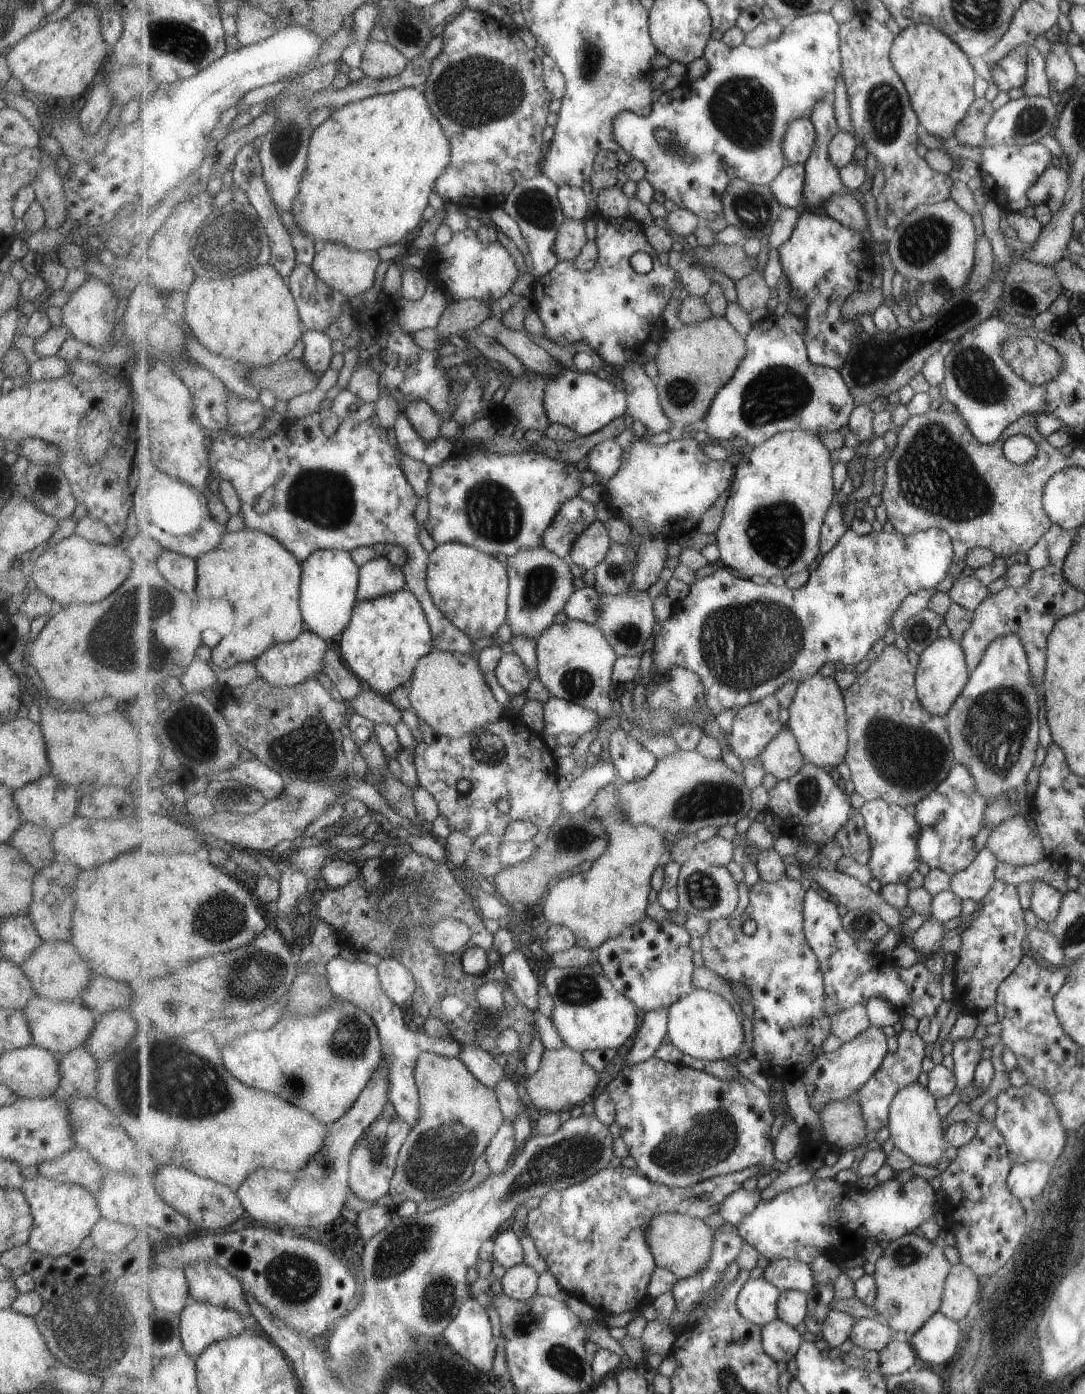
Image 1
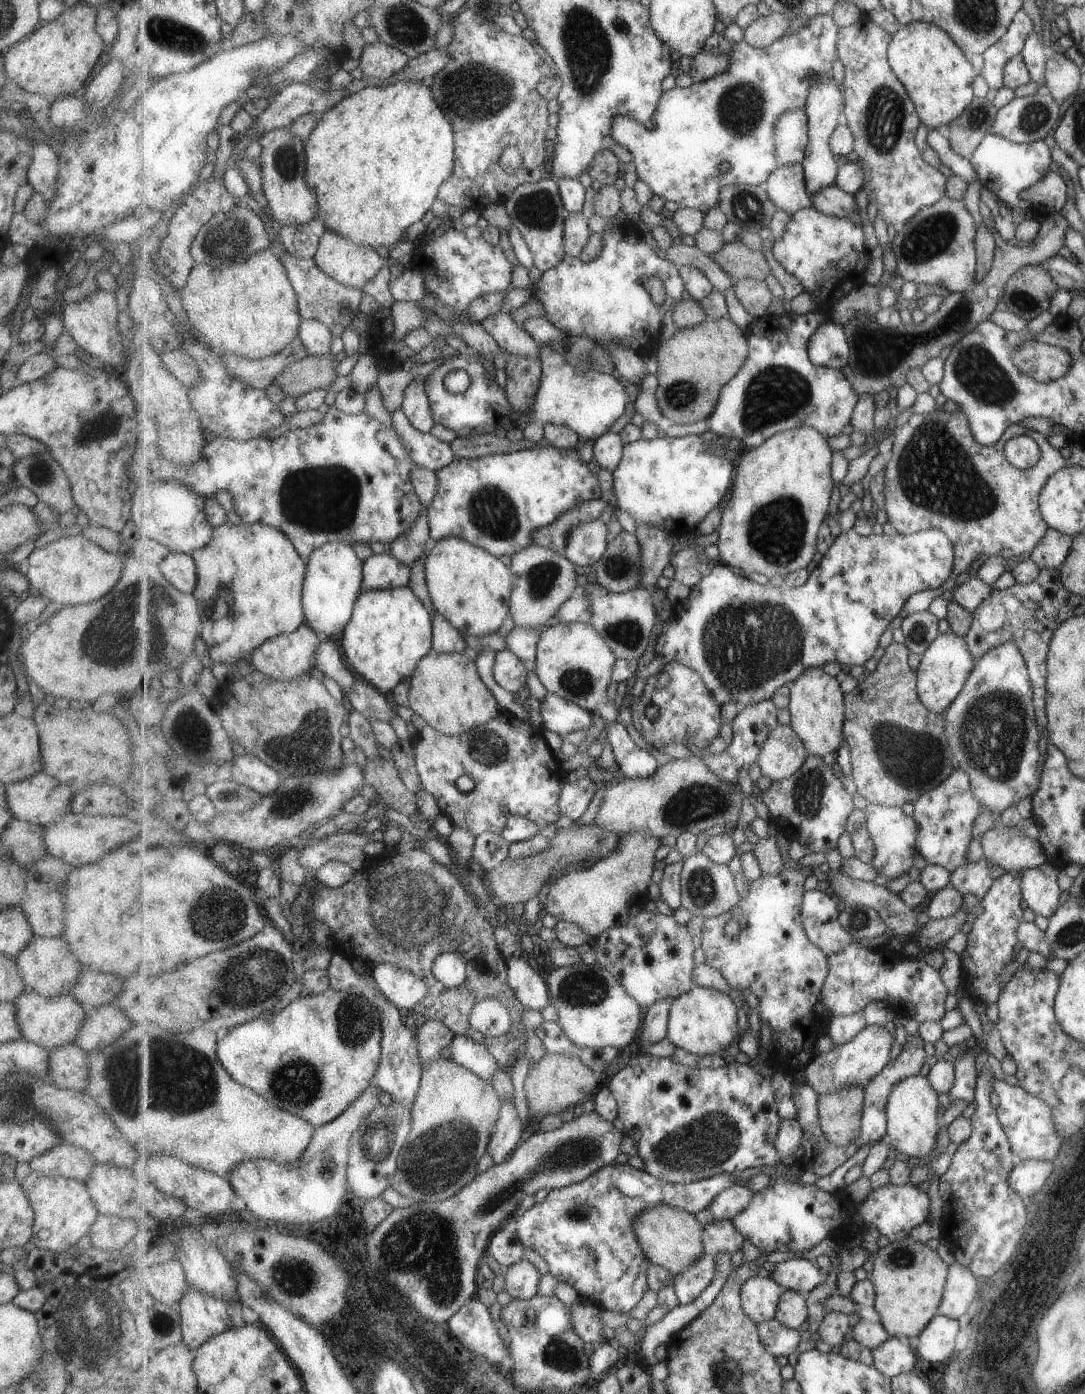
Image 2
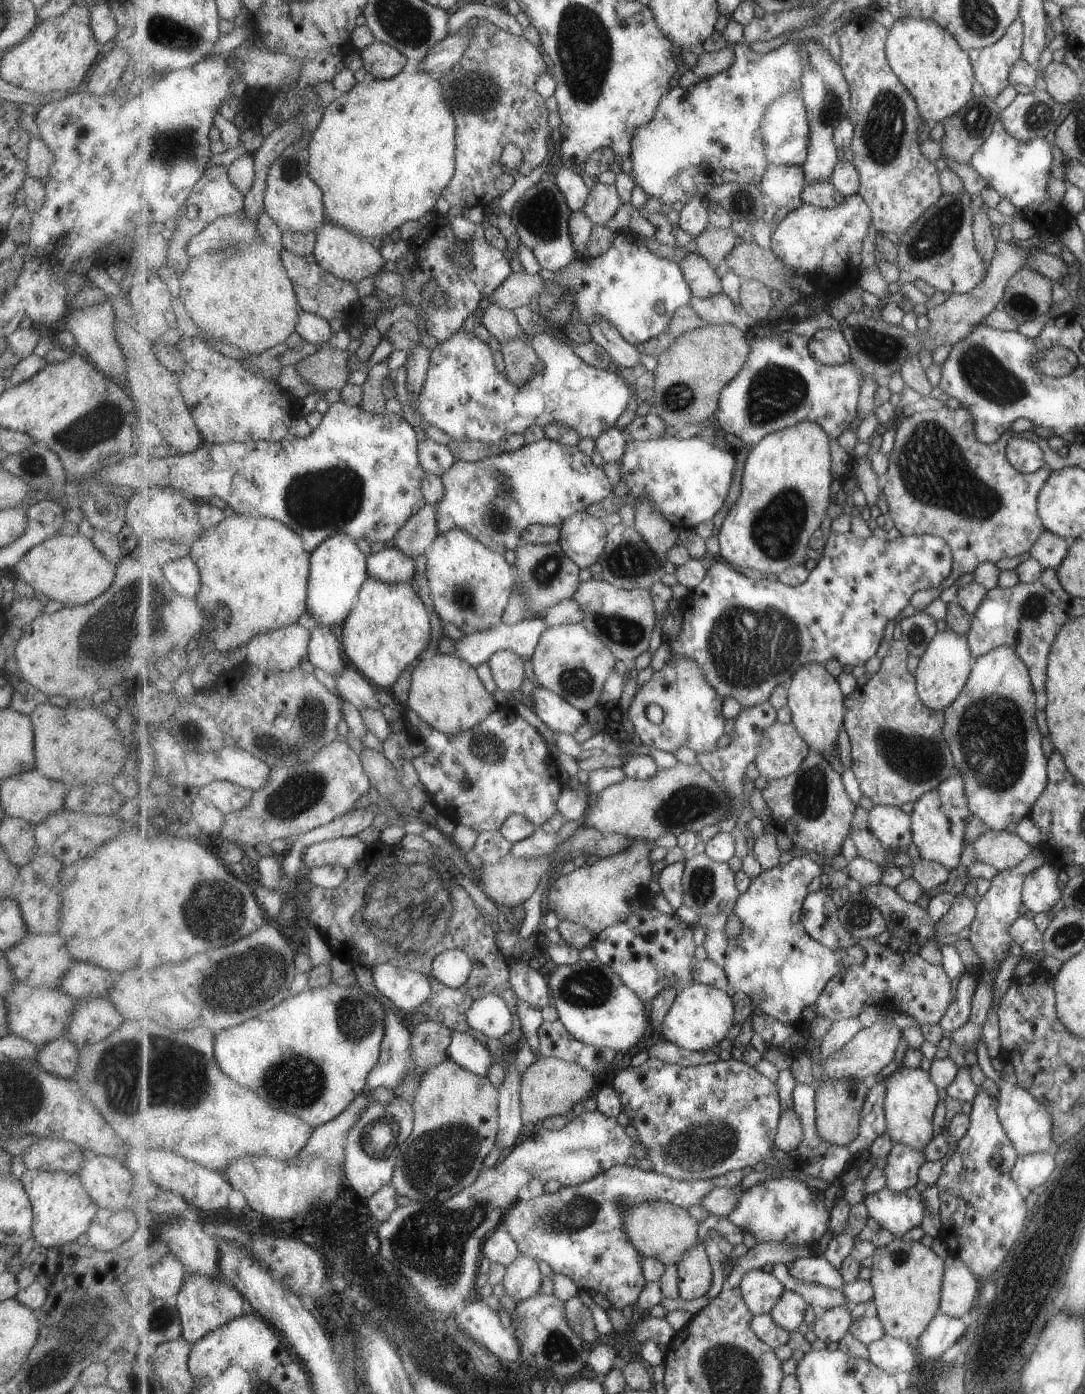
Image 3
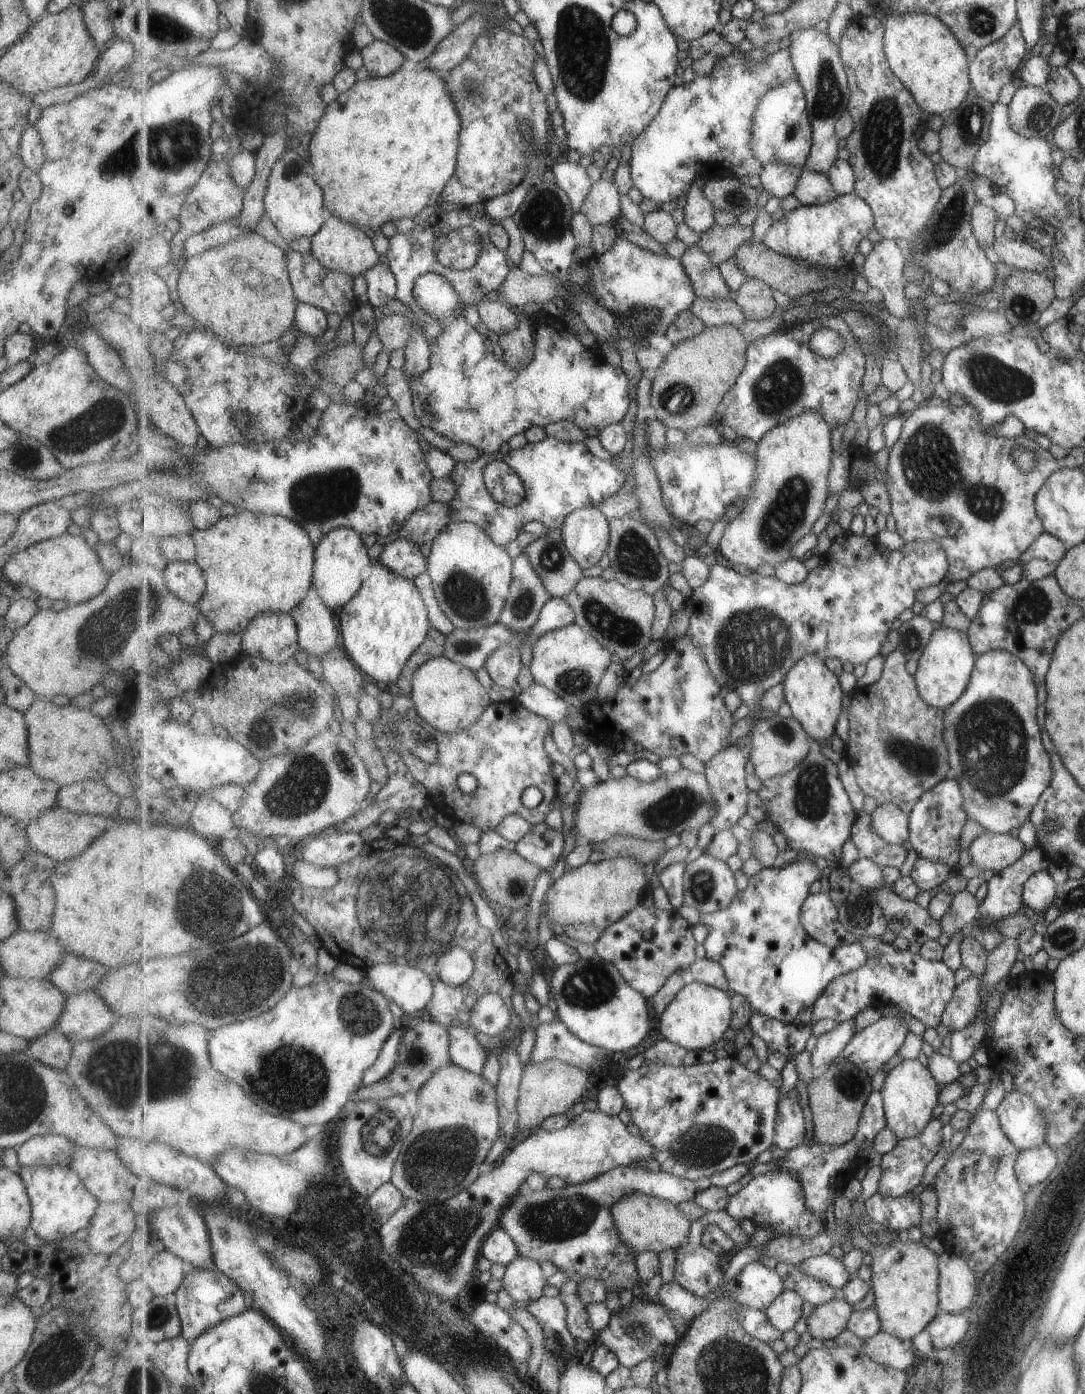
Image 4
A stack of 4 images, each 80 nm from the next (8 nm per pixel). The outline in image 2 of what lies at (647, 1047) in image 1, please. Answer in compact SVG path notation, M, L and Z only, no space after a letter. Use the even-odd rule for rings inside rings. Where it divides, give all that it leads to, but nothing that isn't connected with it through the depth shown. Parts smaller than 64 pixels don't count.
M667 996L663 1000L657 1000L655 1004L646 1009L645 1022L643 1025L641 1052L645 1054L647 1047L651 1044L661 1042L667 1037L669 1016L675 998Z

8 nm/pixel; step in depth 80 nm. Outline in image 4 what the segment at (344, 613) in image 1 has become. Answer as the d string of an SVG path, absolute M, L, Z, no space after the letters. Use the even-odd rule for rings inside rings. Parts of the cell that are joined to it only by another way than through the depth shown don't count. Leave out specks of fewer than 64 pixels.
M337 527L329 531L316 545L314 585L325 606L336 617L361 590L368 570L375 562L374 559L369 558L367 548L359 531L347 527Z

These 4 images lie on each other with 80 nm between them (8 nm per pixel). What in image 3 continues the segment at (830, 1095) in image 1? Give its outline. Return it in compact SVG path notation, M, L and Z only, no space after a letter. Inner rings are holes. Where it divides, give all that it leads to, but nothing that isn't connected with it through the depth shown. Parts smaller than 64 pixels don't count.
M887 1018L873 1024L873 1026L865 1027L859 1032L842 1050L839 1050L833 1058L820 1062L815 1057L814 1064L823 1068L822 1078L872 1078L879 1074L887 1064L890 1064L895 1059L895 1050L899 1046L899 1040L903 1039L904 1030L896 1026L896 1024Z

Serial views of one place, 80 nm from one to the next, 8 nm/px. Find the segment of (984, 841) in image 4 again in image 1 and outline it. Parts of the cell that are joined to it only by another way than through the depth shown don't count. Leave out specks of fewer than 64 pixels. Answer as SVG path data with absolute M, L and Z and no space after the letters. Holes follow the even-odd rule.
M1014 815L993 828L984 844L998 862L1025 866L1044 859L1040 836L1027 826L1026 818Z

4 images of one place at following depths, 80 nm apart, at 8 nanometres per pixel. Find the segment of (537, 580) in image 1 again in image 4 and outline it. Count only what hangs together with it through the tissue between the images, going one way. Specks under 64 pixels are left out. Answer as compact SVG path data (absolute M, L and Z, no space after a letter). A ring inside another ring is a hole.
M549 529L544 537L539 537L523 549L528 554L545 588L553 597L566 597L584 577L583 567L569 552L561 529Z

